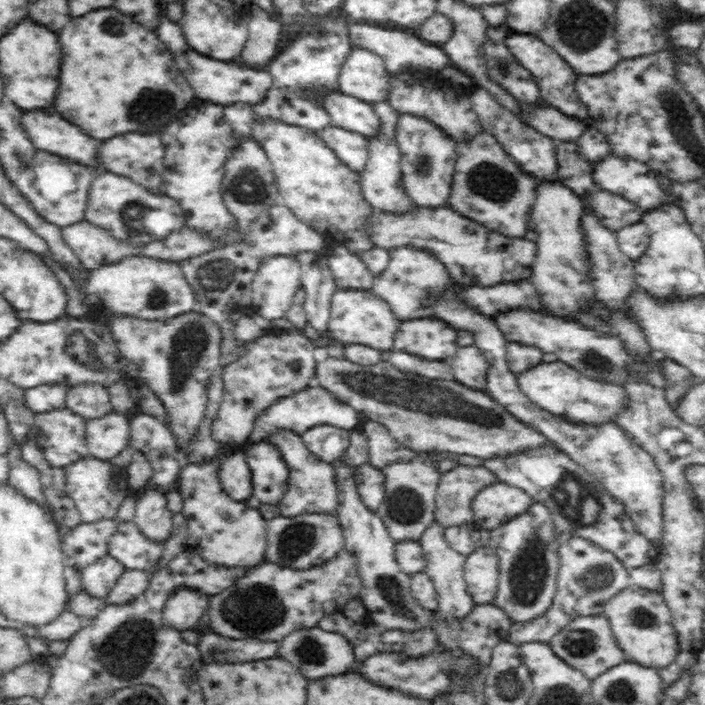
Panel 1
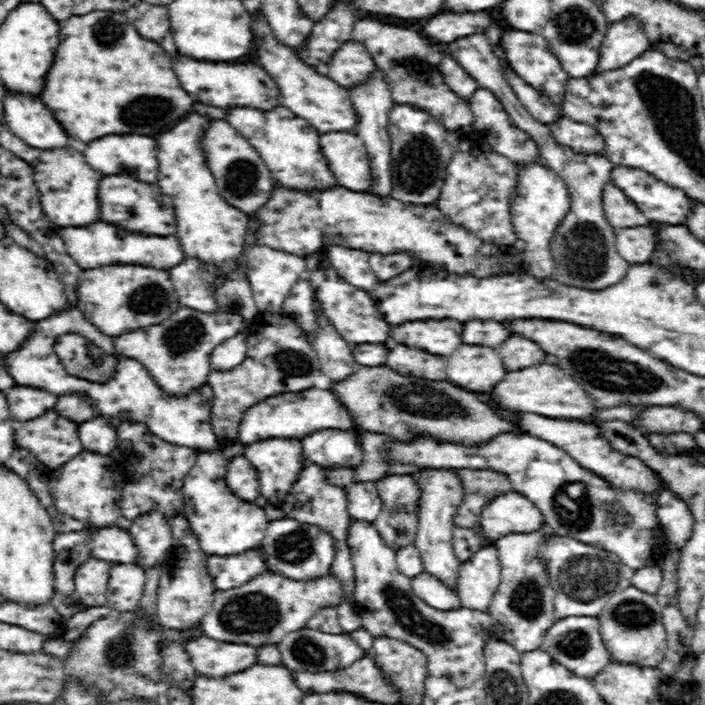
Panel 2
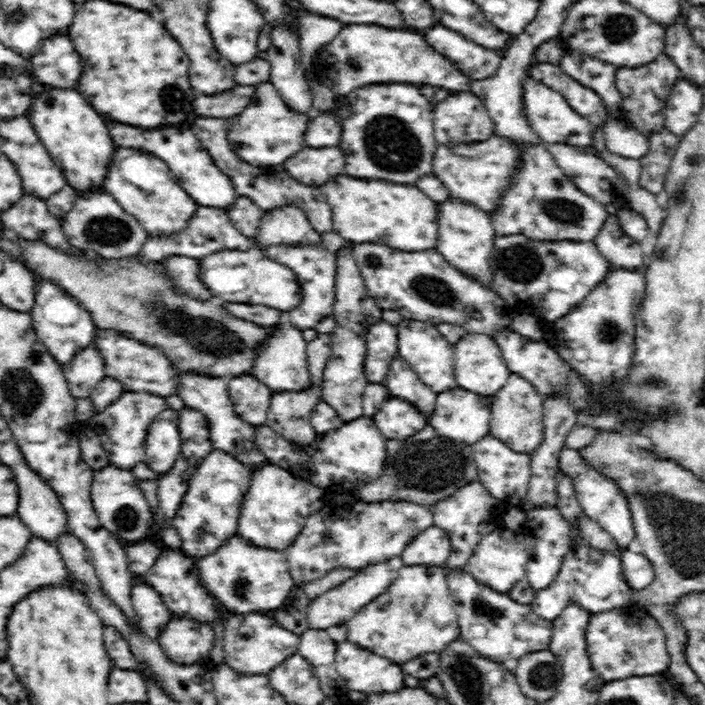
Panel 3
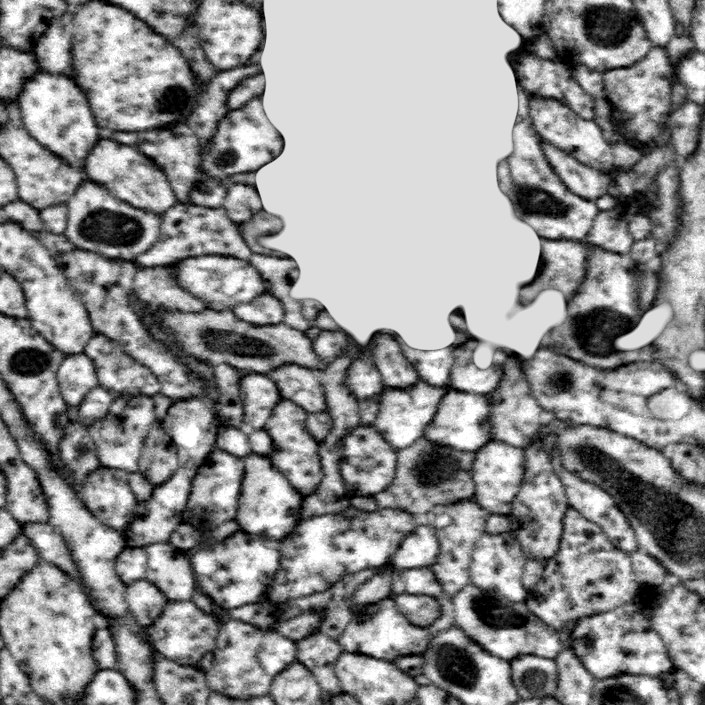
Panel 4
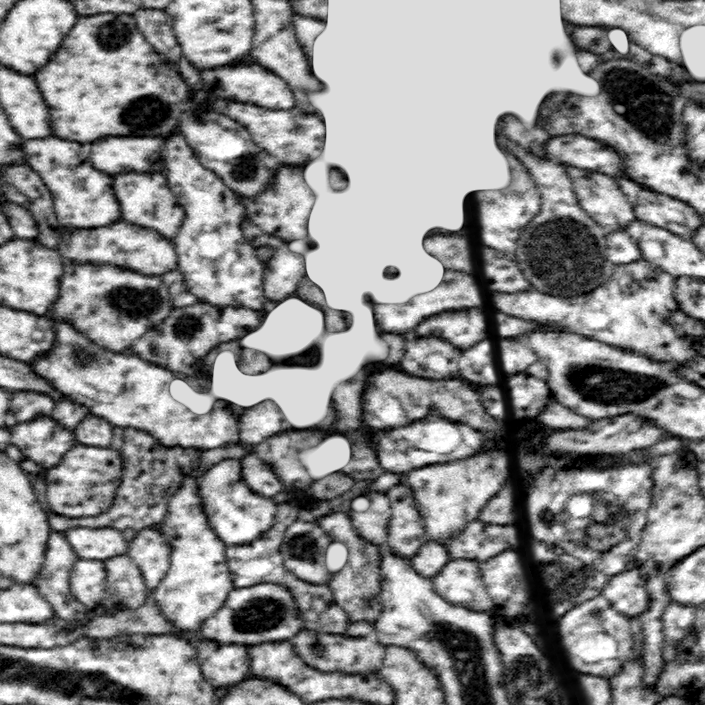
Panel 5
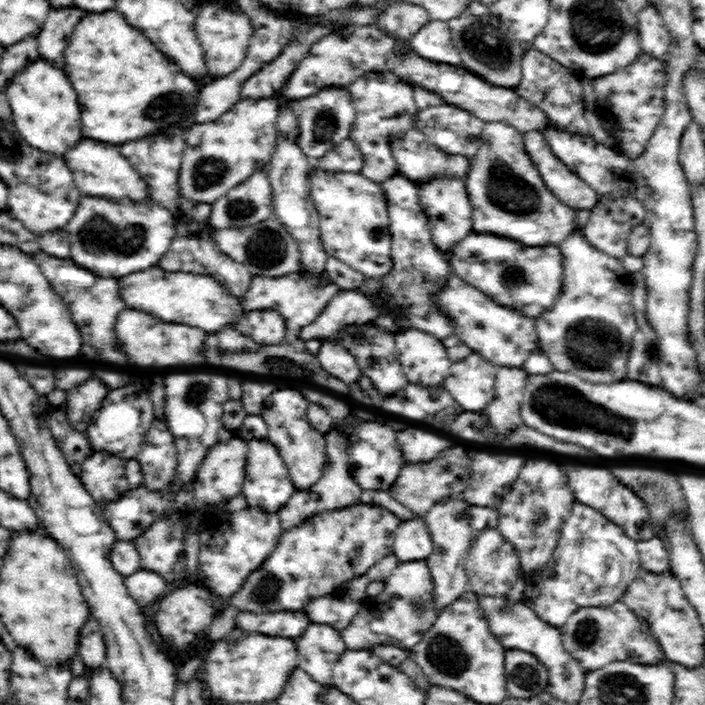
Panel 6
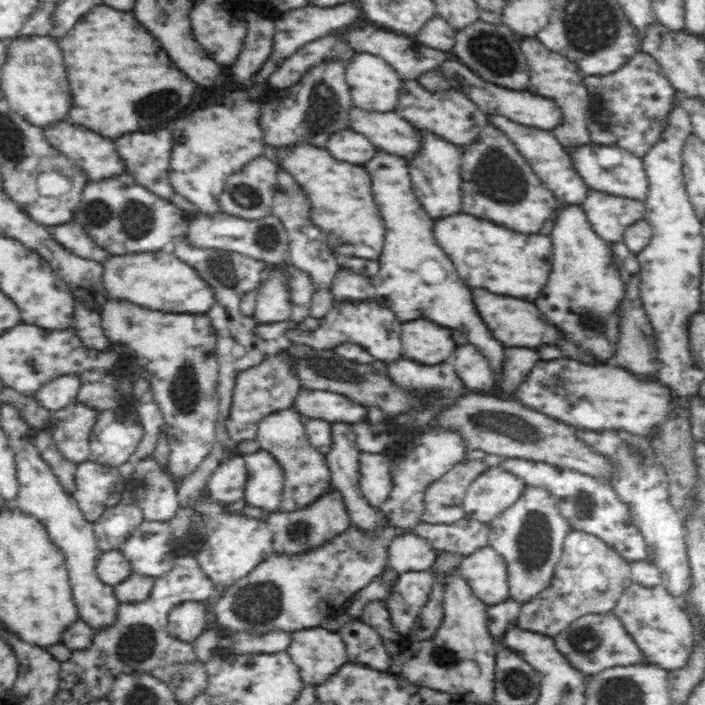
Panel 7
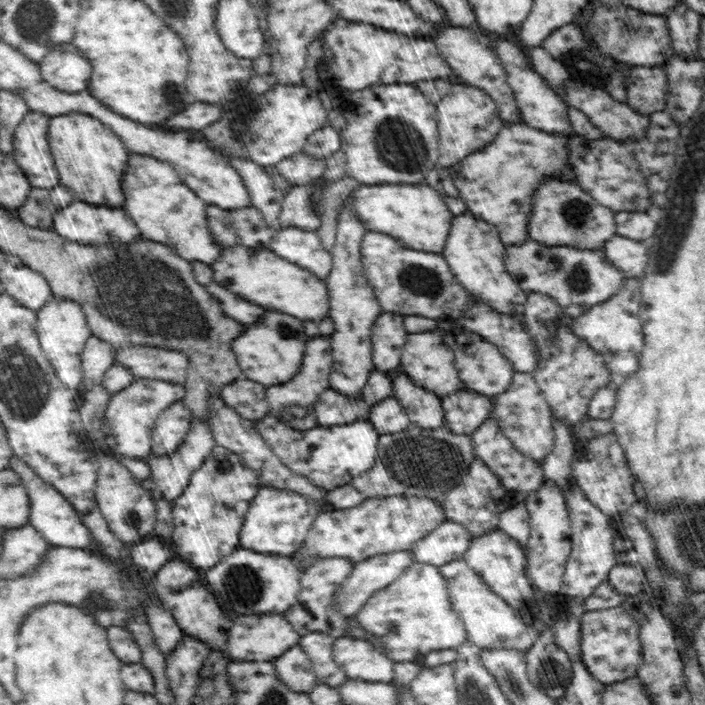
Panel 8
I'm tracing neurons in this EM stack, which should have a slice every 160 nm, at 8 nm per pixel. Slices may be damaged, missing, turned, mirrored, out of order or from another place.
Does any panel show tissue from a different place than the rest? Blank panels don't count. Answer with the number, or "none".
none

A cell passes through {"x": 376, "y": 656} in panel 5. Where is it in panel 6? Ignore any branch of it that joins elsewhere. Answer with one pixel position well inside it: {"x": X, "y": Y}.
{"x": 319, "y": 647}

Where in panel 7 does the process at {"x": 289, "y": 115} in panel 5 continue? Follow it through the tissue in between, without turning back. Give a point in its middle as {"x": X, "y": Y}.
{"x": 340, "y": 198}

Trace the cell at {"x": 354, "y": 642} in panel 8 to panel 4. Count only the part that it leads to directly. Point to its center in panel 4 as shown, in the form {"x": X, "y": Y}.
{"x": 378, "y": 684}

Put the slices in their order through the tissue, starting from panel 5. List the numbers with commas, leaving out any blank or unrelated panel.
5, 2, 1, 7, 6, 4, 3, 8

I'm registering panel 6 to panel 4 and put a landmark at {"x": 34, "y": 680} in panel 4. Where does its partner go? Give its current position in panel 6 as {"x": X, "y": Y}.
{"x": 35, "y": 674}

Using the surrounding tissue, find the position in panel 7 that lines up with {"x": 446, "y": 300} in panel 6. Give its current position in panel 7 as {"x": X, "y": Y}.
{"x": 448, "y": 288}

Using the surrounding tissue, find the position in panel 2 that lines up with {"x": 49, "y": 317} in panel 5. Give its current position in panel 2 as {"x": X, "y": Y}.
{"x": 45, "y": 318}

